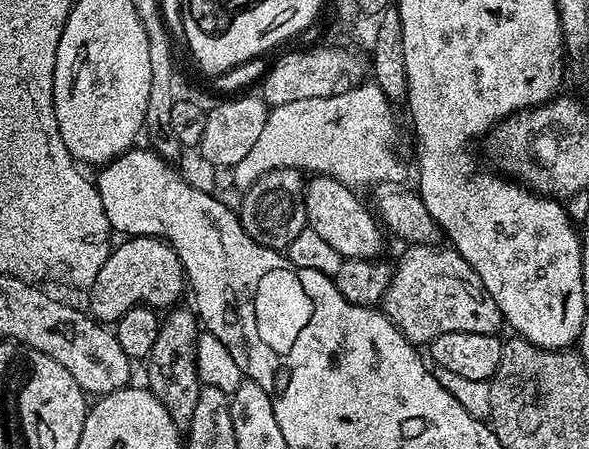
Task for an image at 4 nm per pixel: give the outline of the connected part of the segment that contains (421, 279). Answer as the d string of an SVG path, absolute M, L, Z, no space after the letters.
M412 244L407 249L400 263L395 263L390 284L384 289L382 312L407 336L409 342L427 344L446 332L496 334L499 331L499 326L502 326L499 308L488 295L488 289L482 284L478 272L466 264L458 251L454 248L439 250L436 244Z

